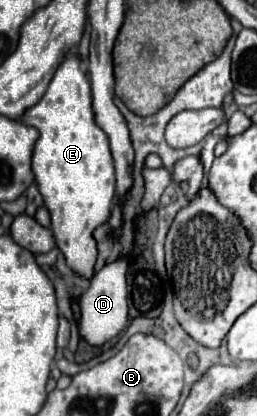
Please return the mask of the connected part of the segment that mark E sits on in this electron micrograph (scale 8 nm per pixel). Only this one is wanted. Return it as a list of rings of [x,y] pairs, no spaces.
[[[70,54],[58,66],[46,94],[20,116],[20,122],[34,126],[40,132],[34,144],[32,172],[44,198],[44,206],[50,212],[50,230],[56,246],[64,254],[66,264],[90,280],[94,276],[98,256],[98,246],[92,232],[110,216],[116,180],[108,138],[94,124],[90,82],[82,70],[82,60],[78,54]]]

